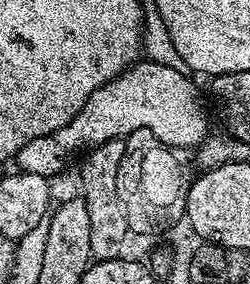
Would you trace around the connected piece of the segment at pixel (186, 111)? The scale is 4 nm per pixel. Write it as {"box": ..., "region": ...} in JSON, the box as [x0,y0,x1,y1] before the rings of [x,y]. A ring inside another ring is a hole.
{"box":[17,59,211,178],"region":[[[139,59],[115,80],[92,93],[80,114],[76,114],[68,126],[60,126],[60,130],[52,130],[52,134],[44,134],[40,138],[32,138],[32,142],[18,151],[17,167],[28,174],[55,178],[73,162],[77,152],[85,154],[91,148],[109,140],[123,139],[141,128],[152,130],[160,142],[173,148],[197,149],[211,131],[210,120],[202,113],[198,88],[189,78],[186,72],[172,70],[172,66]]]}

